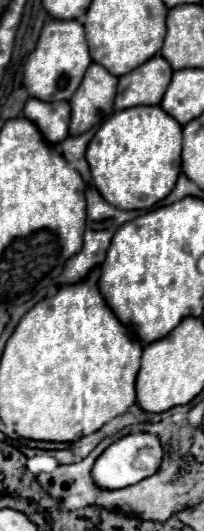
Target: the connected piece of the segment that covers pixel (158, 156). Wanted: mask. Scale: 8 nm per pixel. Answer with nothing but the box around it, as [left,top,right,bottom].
[87,106,181,210]

